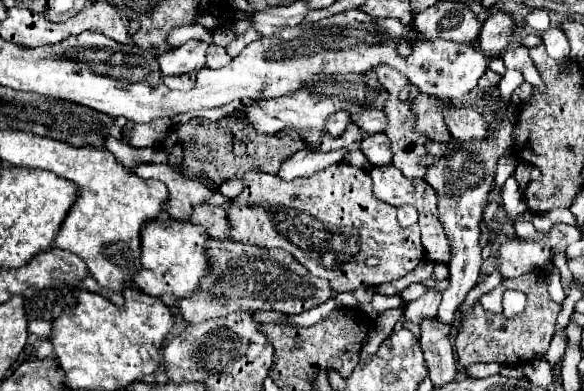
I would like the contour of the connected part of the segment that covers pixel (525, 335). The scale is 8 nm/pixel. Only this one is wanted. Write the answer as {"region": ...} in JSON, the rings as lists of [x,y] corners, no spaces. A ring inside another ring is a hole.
{"region":[[[530,272],[526,276],[514,278],[506,282],[508,288],[516,288],[526,292],[528,296],[528,308],[522,312],[522,316],[506,318],[502,314],[490,314],[480,304],[472,308],[472,312],[460,320],[460,330],[454,342],[456,356],[460,364],[472,366],[482,362],[498,362],[498,364],[516,364],[522,366],[526,360],[544,358],[548,344],[552,340],[552,334],[556,330],[556,316],[560,312],[560,304],[556,304],[546,290],[546,278],[542,272]]]}

